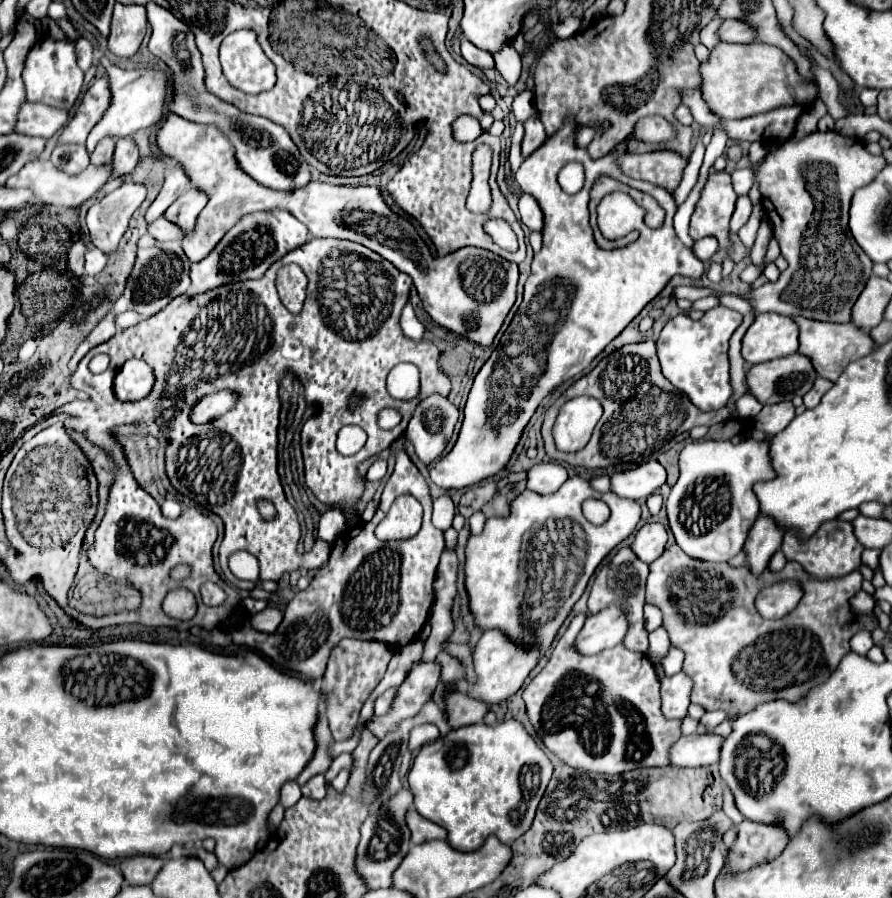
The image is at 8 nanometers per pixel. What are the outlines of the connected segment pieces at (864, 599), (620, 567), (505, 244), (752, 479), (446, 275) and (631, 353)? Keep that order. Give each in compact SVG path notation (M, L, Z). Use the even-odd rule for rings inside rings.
M861 590L851 601L849 601L849 605L851 605L851 611L853 613L859 613L859 615L867 615L867 613L871 613L873 611L873 607L875 607L875 599L874 597L869 597L865 591Z
M623 547L615 553L615 557L609 561L607 571L605 571L605 585L603 585L603 573L595 579L595 587L591 589L589 595L589 613L597 613L605 609L607 605L619 605L629 621L627 637L623 637L623 645L631 651L637 653L647 653L649 641L647 641L647 631L643 625L643 605L645 605L645 579L647 579L649 567L635 557L635 553L629 547Z
M487 219L483 223L483 229L499 247L503 247L507 251L517 249L517 235L515 235L515 231L509 227L509 223L505 219Z
M753 437L739 441L737 445L729 441L693 441L687 443L679 455L679 479L671 487L671 493L665 501L669 527L675 535L675 543L691 557L705 561L729 561L745 545L747 533L759 515L759 499L755 497L753 485L759 481L775 479L775 471L769 459L769 441L757 441Z
M167 113L161 123L161 129L157 131L157 147L163 159L177 161L189 175L191 185L203 189L209 197L205 209L197 217L195 229L183 239L183 249L191 263L205 259L239 217L257 211L287 209L307 225L313 237L347 239L379 253L413 279L425 311L437 325L463 335L481 347L493 343L515 303L519 277L515 263L477 247L463 247L445 257L433 257L427 251L427 245L419 239L415 227L385 205L377 187L337 187L309 181L303 189L295 191L267 189L239 169L231 141L215 129L215 125L195 125L175 113ZM465 259L467 265L463 265Z
M641 341L633 345L623 345L619 351L603 357L593 371L583 375L579 381L575 381L549 409L541 425L545 451L551 459L569 463L575 467L587 467L587 469L605 469L609 465L619 463L643 463L653 455L657 449L661 449L667 441L671 441L675 435L681 435L697 425L711 427L715 423L721 423L729 417L727 409L703 413L699 411L685 393L675 389L659 369L659 359L655 355L655 341ZM591 395L601 401L605 413L603 419L597 423L587 447L575 453L563 453L555 447L551 427L555 423L555 417L563 403L567 403L573 397ZM635 427L643 429L643 437L635 437Z

